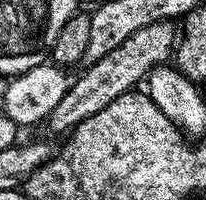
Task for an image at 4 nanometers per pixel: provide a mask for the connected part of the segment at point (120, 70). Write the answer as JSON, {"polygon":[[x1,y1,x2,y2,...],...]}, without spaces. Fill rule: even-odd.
{"polygon":[[174,21,145,24,145,28,137,28,125,44,117,44,113,52,101,56,101,60,90,63,87,71,79,79,72,81,67,87,65,96,57,103,57,108,45,119,45,127,53,134,70,133,77,124,81,124,89,116,101,112,105,104,109,104,117,96,130,94,135,86,144,81,145,75,152,68,164,65,172,57,177,41,177,26]]}

